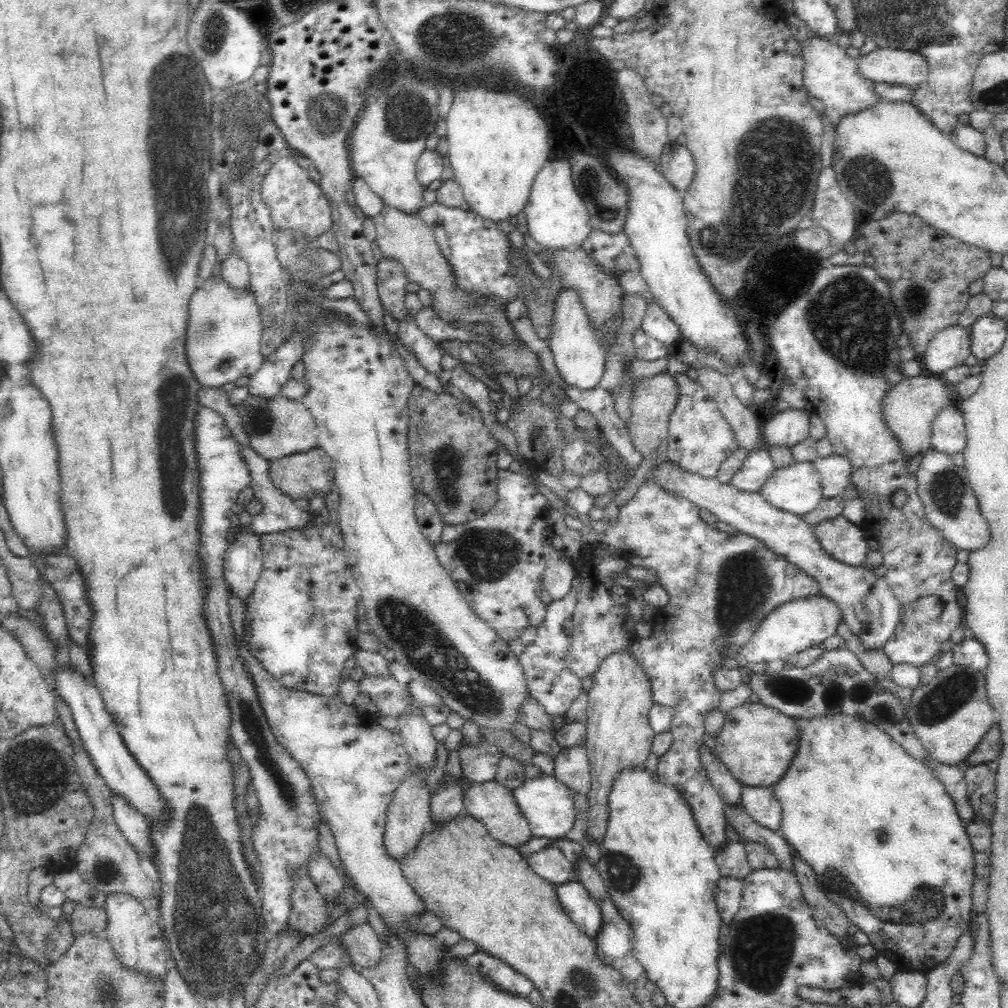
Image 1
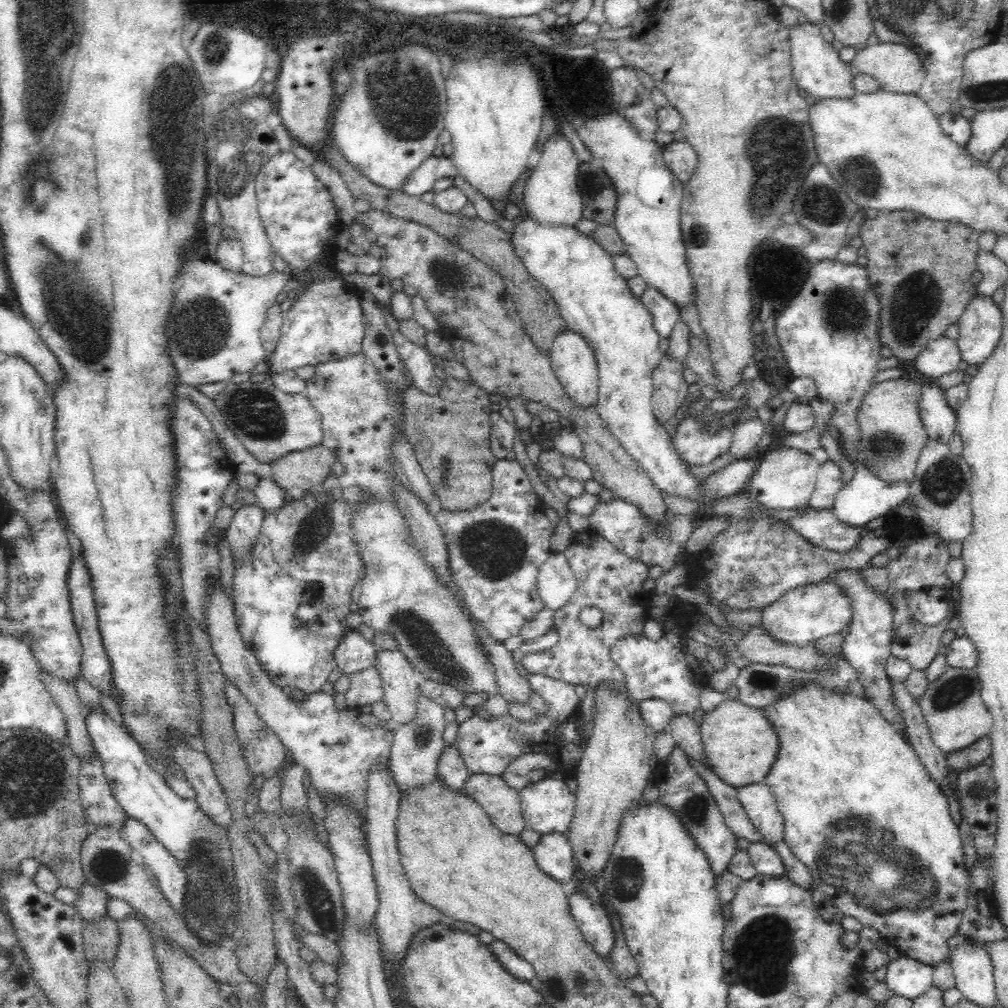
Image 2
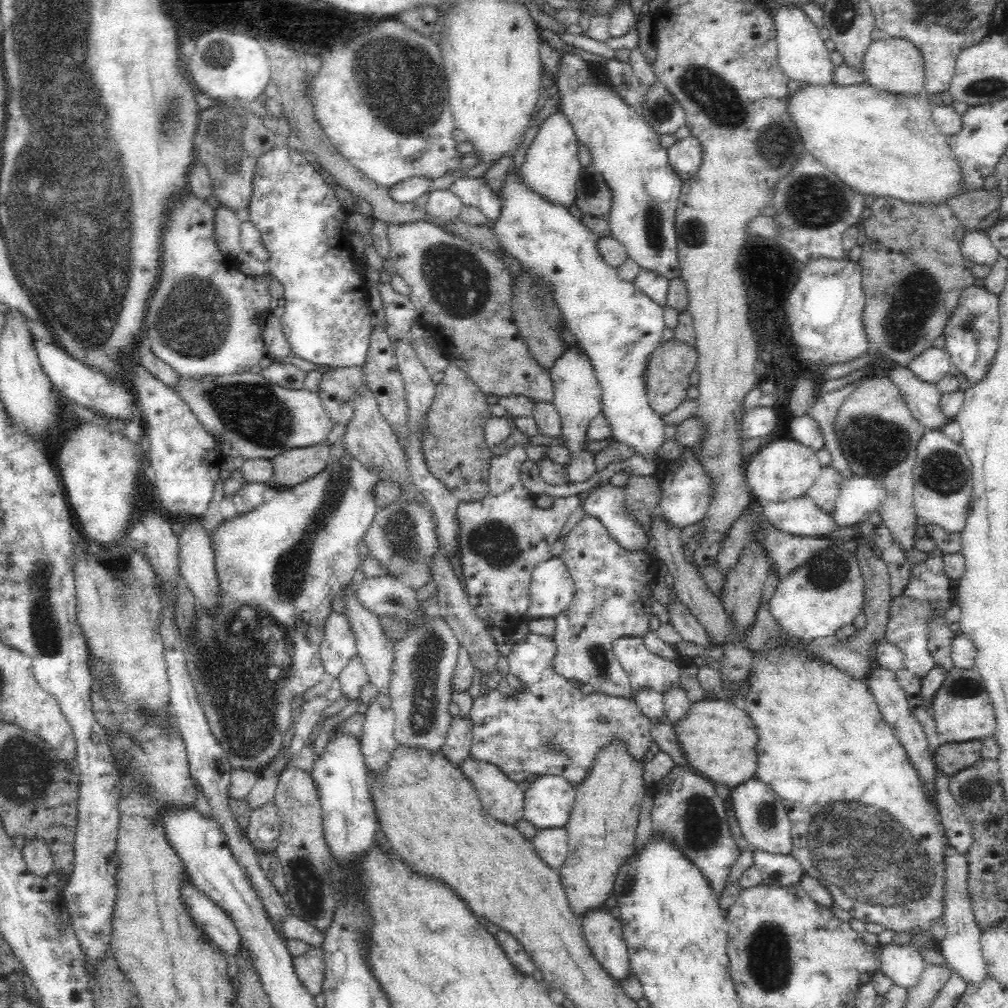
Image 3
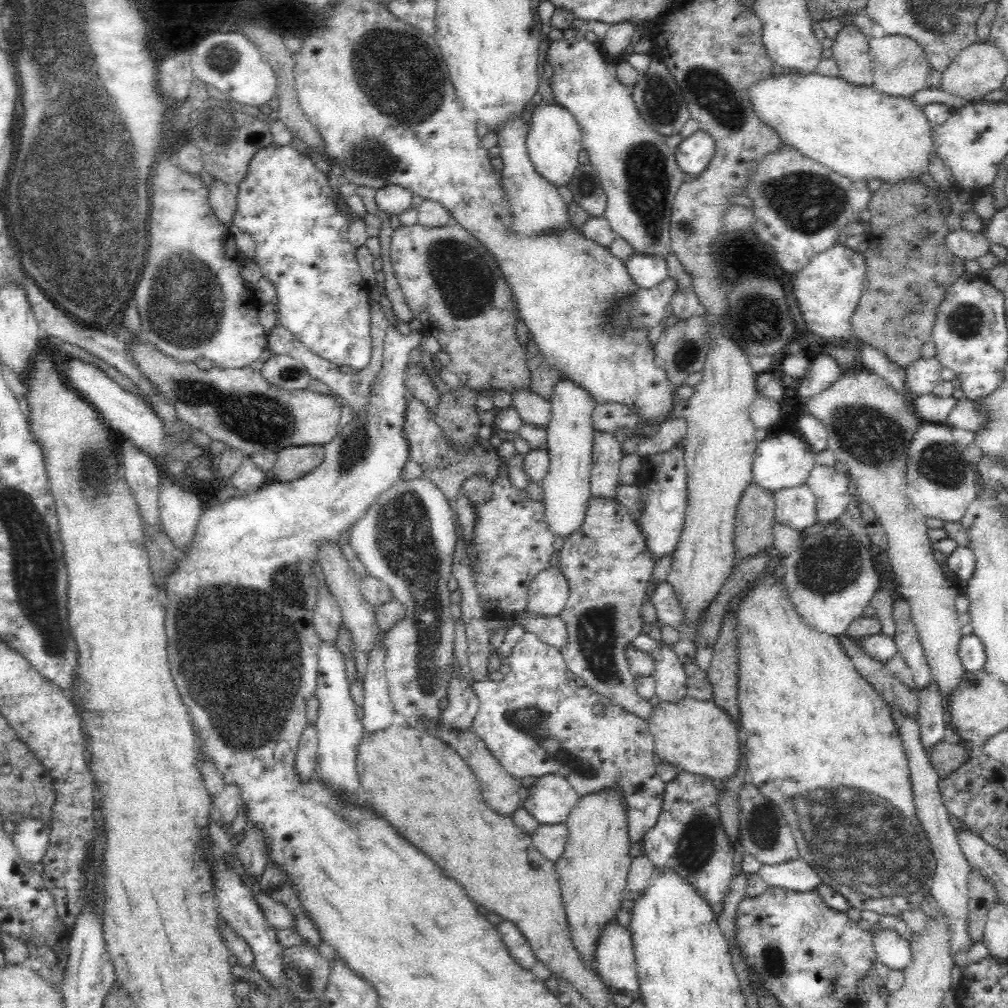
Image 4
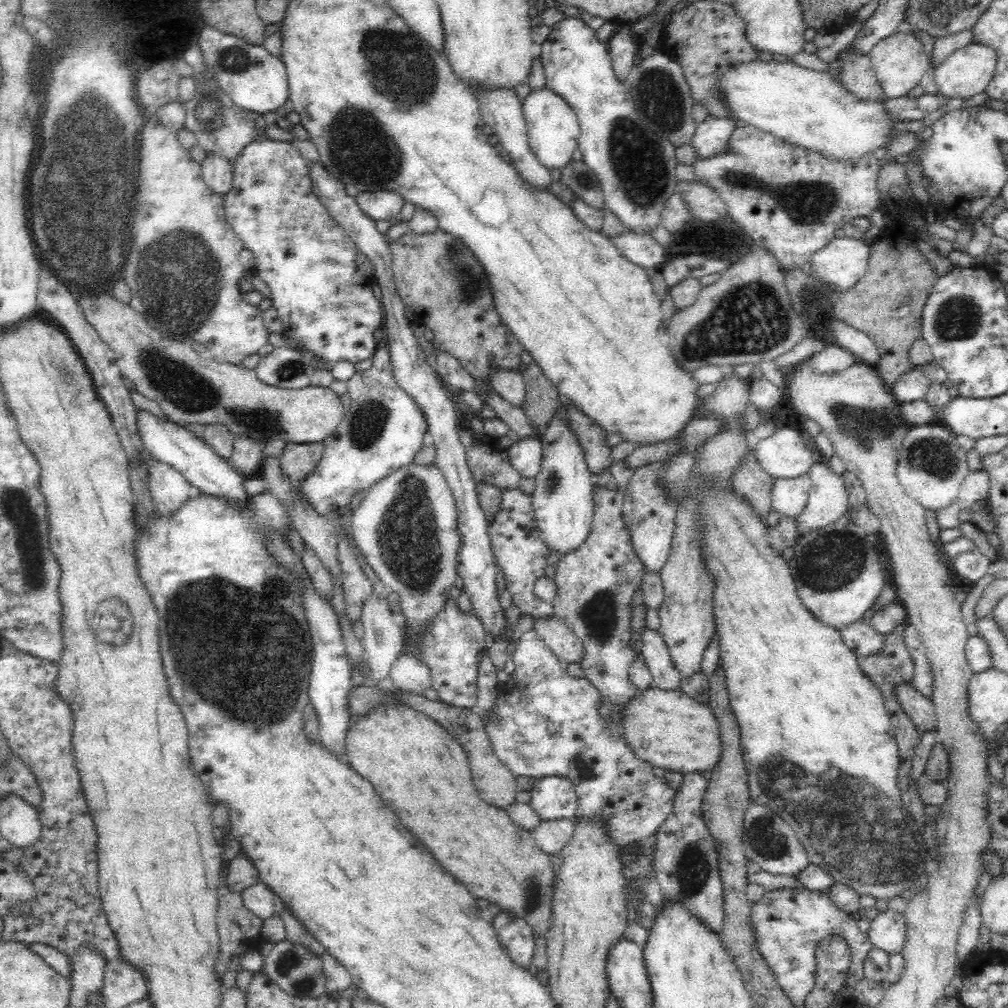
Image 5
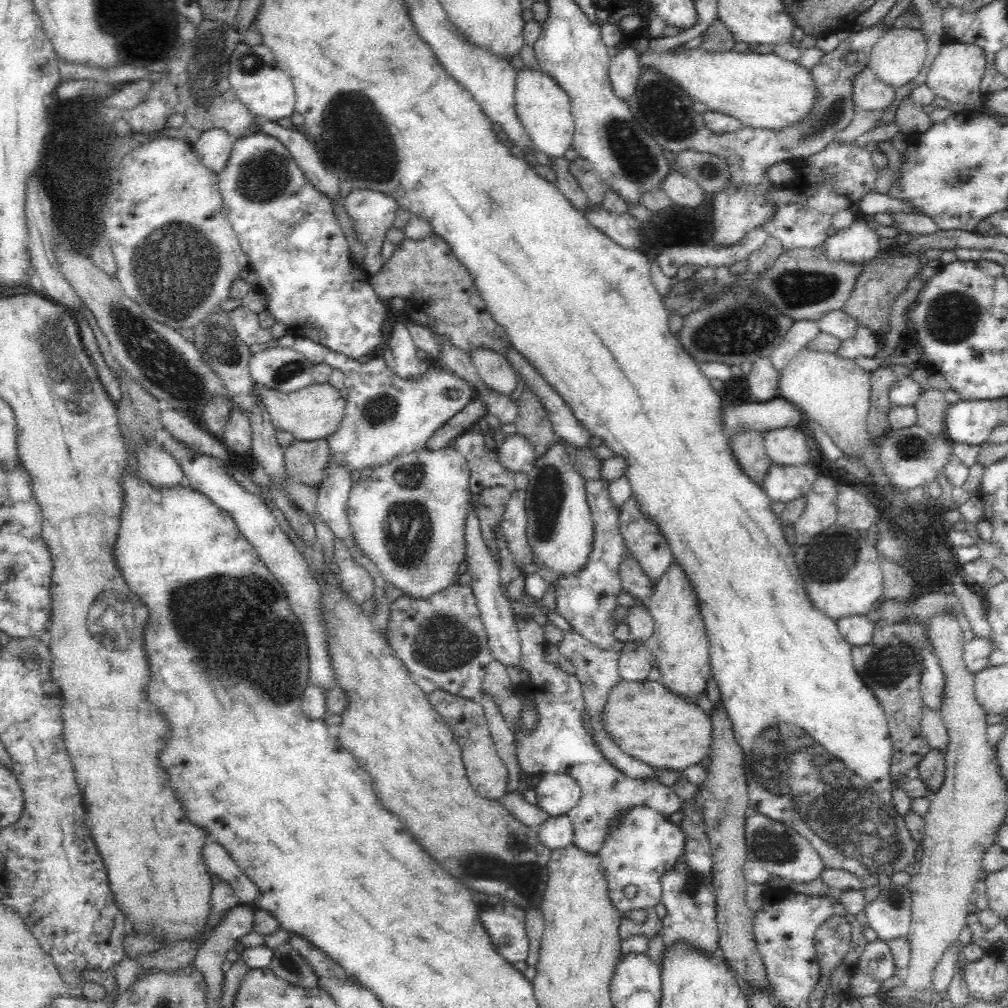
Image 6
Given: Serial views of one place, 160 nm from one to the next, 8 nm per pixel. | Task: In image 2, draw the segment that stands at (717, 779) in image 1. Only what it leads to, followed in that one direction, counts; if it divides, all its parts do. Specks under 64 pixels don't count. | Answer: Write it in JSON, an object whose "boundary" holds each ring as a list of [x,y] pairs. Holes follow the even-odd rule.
{"boundary":[[[678,715],[677,717],[672,716],[671,723],[668,726],[668,731],[674,737],[674,740],[675,740],[675,743],[677,744],[677,746],[680,747],[686,754],[688,754],[688,756],[690,758],[694,758],[694,760],[698,761],[698,763],[700,763],[700,765],[702,765],[702,767],[706,767],[706,769],[712,771],[712,773],[714,773],[714,775],[717,775],[717,774],[715,774],[715,772],[713,772],[713,768],[707,763],[707,758],[705,758],[705,752],[704,752],[704,741],[702,740],[702,735],[700,734],[700,729],[698,727],[698,724],[696,724],[694,719],[688,717],[688,715]]]}

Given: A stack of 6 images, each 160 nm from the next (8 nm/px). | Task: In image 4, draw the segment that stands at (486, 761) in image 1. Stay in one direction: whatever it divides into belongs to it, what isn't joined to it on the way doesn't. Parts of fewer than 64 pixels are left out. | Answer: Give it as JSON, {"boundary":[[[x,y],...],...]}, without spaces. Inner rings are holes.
{"boundary":[[[526,631],[515,645],[505,660],[509,672],[503,680],[478,680],[472,684],[479,704],[472,731],[484,741],[486,748],[504,770],[519,780],[526,776],[560,775],[568,780],[580,796],[606,788],[621,790],[627,808],[630,841],[642,842],[644,834],[658,820],[665,784],[654,771],[654,739],[649,724],[624,707],[614,704],[606,696],[592,689],[578,687],[575,681],[569,680],[560,649],[544,643],[537,634]],[[595,704],[604,704],[602,716],[592,712]]]}

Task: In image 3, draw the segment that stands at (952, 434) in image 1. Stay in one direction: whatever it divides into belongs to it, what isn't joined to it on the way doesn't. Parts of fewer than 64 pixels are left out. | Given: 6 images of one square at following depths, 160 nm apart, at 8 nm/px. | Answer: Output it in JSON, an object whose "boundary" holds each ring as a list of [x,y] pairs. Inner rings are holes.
{"boundary":[[[906,366],[890,368],[888,377],[904,397],[908,409],[918,423],[926,430],[943,432],[943,428],[950,422],[940,408],[942,394],[936,384],[920,380]]]}

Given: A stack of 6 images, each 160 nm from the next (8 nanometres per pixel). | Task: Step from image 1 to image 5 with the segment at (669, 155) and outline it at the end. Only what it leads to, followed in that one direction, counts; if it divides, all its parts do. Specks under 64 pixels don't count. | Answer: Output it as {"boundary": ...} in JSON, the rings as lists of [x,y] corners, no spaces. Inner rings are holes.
{"boundary":[[[706,117],[702,123],[696,124],[690,144],[696,152],[696,160],[724,152],[735,128],[736,121],[726,118]]]}

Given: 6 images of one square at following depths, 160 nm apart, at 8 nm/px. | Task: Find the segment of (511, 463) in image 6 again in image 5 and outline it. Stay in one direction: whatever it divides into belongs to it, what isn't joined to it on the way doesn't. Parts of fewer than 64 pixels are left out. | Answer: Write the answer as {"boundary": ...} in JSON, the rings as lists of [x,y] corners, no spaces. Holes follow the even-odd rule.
{"boundary":[[[537,438],[520,439],[508,447],[512,466],[524,477],[535,478],[542,464],[542,444]]]}

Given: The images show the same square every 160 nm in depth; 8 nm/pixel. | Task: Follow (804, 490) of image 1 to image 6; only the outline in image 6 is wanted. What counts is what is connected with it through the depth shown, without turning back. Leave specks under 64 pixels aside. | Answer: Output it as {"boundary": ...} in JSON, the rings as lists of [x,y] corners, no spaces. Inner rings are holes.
{"boundary":[[[794,427],[768,431],[763,444],[771,464],[798,466],[810,461],[811,451],[806,444],[806,438]]]}

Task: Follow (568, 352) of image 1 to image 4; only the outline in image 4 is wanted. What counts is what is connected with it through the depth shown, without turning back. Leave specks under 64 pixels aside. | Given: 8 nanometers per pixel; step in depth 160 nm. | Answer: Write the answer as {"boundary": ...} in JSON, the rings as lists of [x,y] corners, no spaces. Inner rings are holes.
{"boundary":[[[560,377],[558,383],[556,383],[553,388],[554,391],[549,397],[552,416],[547,427],[547,451],[549,452],[550,466],[548,474],[540,484],[544,491],[542,502],[546,505],[546,512],[544,512],[545,522],[549,524],[550,530],[552,530],[555,536],[564,537],[580,528],[580,524],[582,524],[587,510],[588,500],[591,498],[590,480],[593,467],[592,459],[595,434],[593,430],[593,420],[591,418],[597,403],[586,389],[580,387],[578,383],[572,381],[572,379],[568,377]]]}

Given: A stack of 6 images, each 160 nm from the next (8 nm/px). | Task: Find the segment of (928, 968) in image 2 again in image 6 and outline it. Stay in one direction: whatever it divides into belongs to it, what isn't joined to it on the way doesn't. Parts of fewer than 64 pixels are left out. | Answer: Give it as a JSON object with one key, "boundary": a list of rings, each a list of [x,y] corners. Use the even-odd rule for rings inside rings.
{"boundary":[[[907,886],[892,888],[866,908],[869,927],[876,931],[876,939],[891,941],[906,937],[911,926],[910,890]]]}

